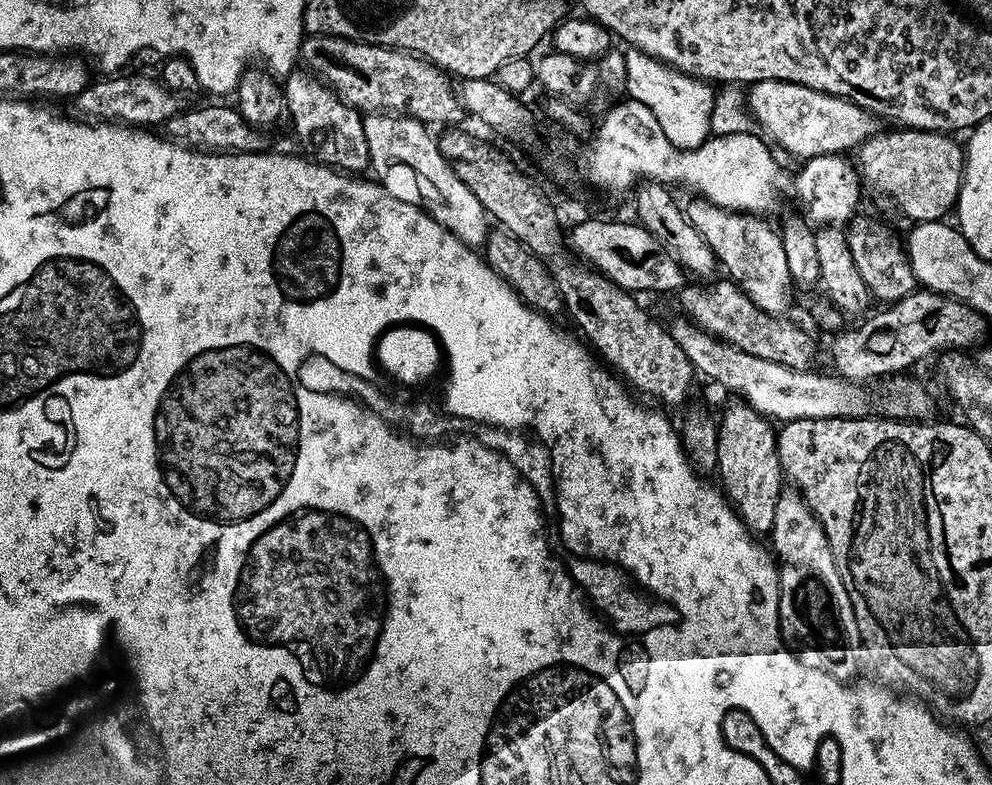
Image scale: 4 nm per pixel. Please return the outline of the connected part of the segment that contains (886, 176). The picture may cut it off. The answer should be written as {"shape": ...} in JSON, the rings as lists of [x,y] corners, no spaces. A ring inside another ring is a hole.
{"shape":[[[915,128],[892,131],[896,132],[881,131],[855,149],[859,179],[861,176],[874,191],[889,196],[909,216],[909,221],[944,220],[960,197],[965,149],[942,132],[921,132]]]}

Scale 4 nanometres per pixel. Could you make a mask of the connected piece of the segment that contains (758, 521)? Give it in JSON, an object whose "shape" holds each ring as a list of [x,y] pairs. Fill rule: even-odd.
{"shape":[[[735,402],[718,420],[719,432],[717,469],[719,483],[729,504],[735,508],[740,520],[753,534],[771,533],[774,526],[774,509],[786,477],[780,470],[776,449],[777,429],[771,419],[755,412],[748,404]],[[772,427],[774,427],[772,429]],[[724,483],[724,484],[723,484]]]}

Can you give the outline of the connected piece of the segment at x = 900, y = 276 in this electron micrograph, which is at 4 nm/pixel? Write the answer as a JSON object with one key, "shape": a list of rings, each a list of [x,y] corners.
{"shape":[[[858,214],[847,223],[846,240],[855,267],[875,301],[893,304],[917,289],[916,275],[910,266],[907,249],[901,237],[899,240],[888,227]]]}

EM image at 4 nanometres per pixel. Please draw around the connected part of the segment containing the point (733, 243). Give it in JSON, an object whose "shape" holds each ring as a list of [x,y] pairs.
{"shape":[[[690,198],[687,204],[683,205],[682,211],[684,216],[690,221],[691,225],[698,230],[704,241],[710,246],[712,253],[717,258],[719,265],[726,268],[727,277],[733,284],[746,293],[747,297],[764,313],[769,313],[772,316],[781,316],[787,313],[787,308],[790,304],[790,288],[792,281],[788,270],[788,261],[786,259],[786,250],[783,237],[776,231],[770,228],[769,224],[764,222],[763,217],[755,213],[734,213],[727,210],[719,213],[720,220],[714,220],[716,214],[715,205],[707,202],[699,202],[697,199]]]}

